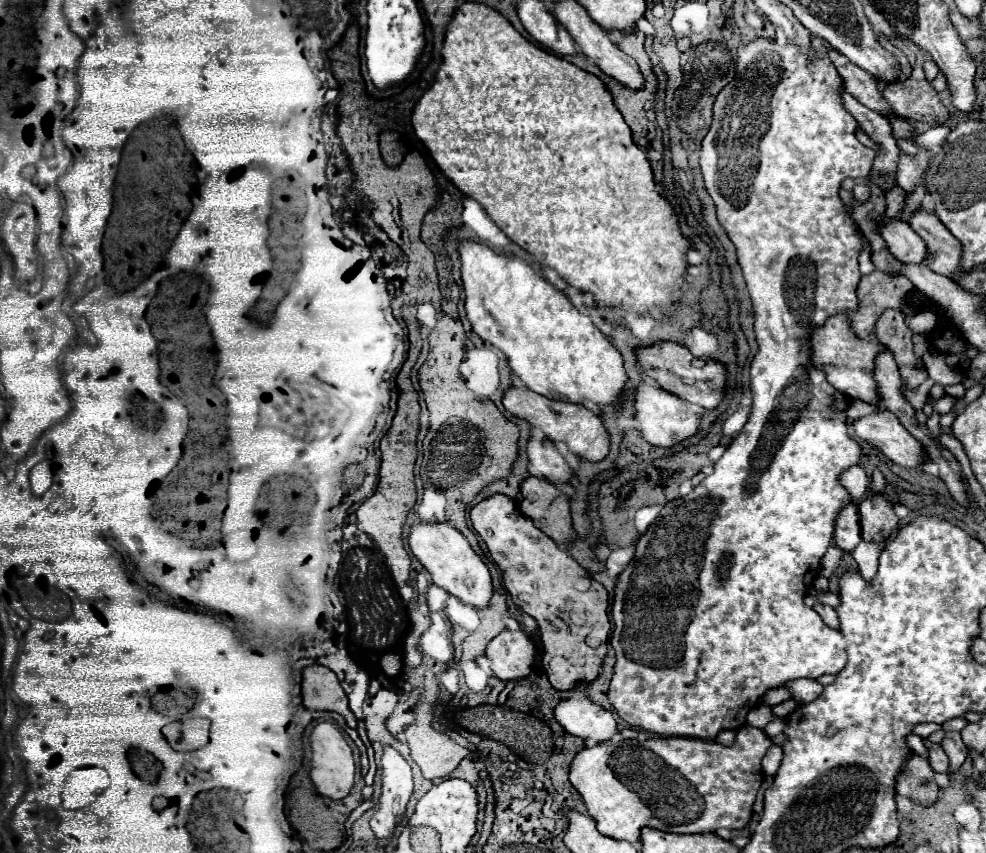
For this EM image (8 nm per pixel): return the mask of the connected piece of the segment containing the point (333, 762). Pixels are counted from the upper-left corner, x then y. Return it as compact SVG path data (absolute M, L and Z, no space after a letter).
M320 722L314 726L314 730L310 734L310 750L312 750L312 754L308 758L308 766L310 766L308 774L310 774L310 780L314 782L316 790L332 800L344 798L354 784L354 770L356 770L352 750L350 750L348 742L344 740L344 736L330 722Z

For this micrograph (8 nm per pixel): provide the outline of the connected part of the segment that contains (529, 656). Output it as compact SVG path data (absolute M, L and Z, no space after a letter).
M504 630L494 636L484 650L484 656L490 660L494 678L500 680L518 680L530 674L536 654L536 644L524 632Z

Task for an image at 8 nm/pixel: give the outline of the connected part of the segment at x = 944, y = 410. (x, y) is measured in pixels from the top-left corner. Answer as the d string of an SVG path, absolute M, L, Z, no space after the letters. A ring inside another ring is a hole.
M944 394L942 398L932 398L932 396L928 396L928 398L926 398L926 404L930 404L932 410L934 410L936 414L944 416L944 414L948 414L948 412L954 410L954 406L956 406L956 398L950 396L950 394Z

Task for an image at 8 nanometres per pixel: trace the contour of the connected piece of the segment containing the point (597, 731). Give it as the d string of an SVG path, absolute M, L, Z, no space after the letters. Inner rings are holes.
M578 696L562 700L554 708L554 718L572 736L592 736L596 742L602 742L616 734L614 716L602 706Z

